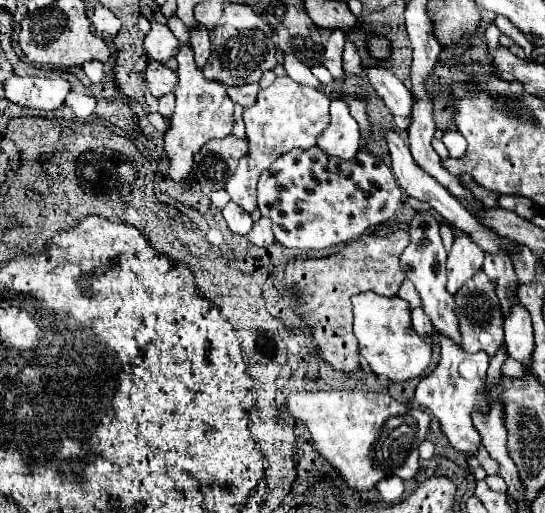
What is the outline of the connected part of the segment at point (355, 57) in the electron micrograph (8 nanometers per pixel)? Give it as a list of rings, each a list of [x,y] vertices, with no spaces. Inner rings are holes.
[[[347,37],[345,39],[345,51],[343,51],[343,69],[347,75],[357,75],[363,77],[363,63],[359,57],[359,51],[355,47],[355,43]]]

